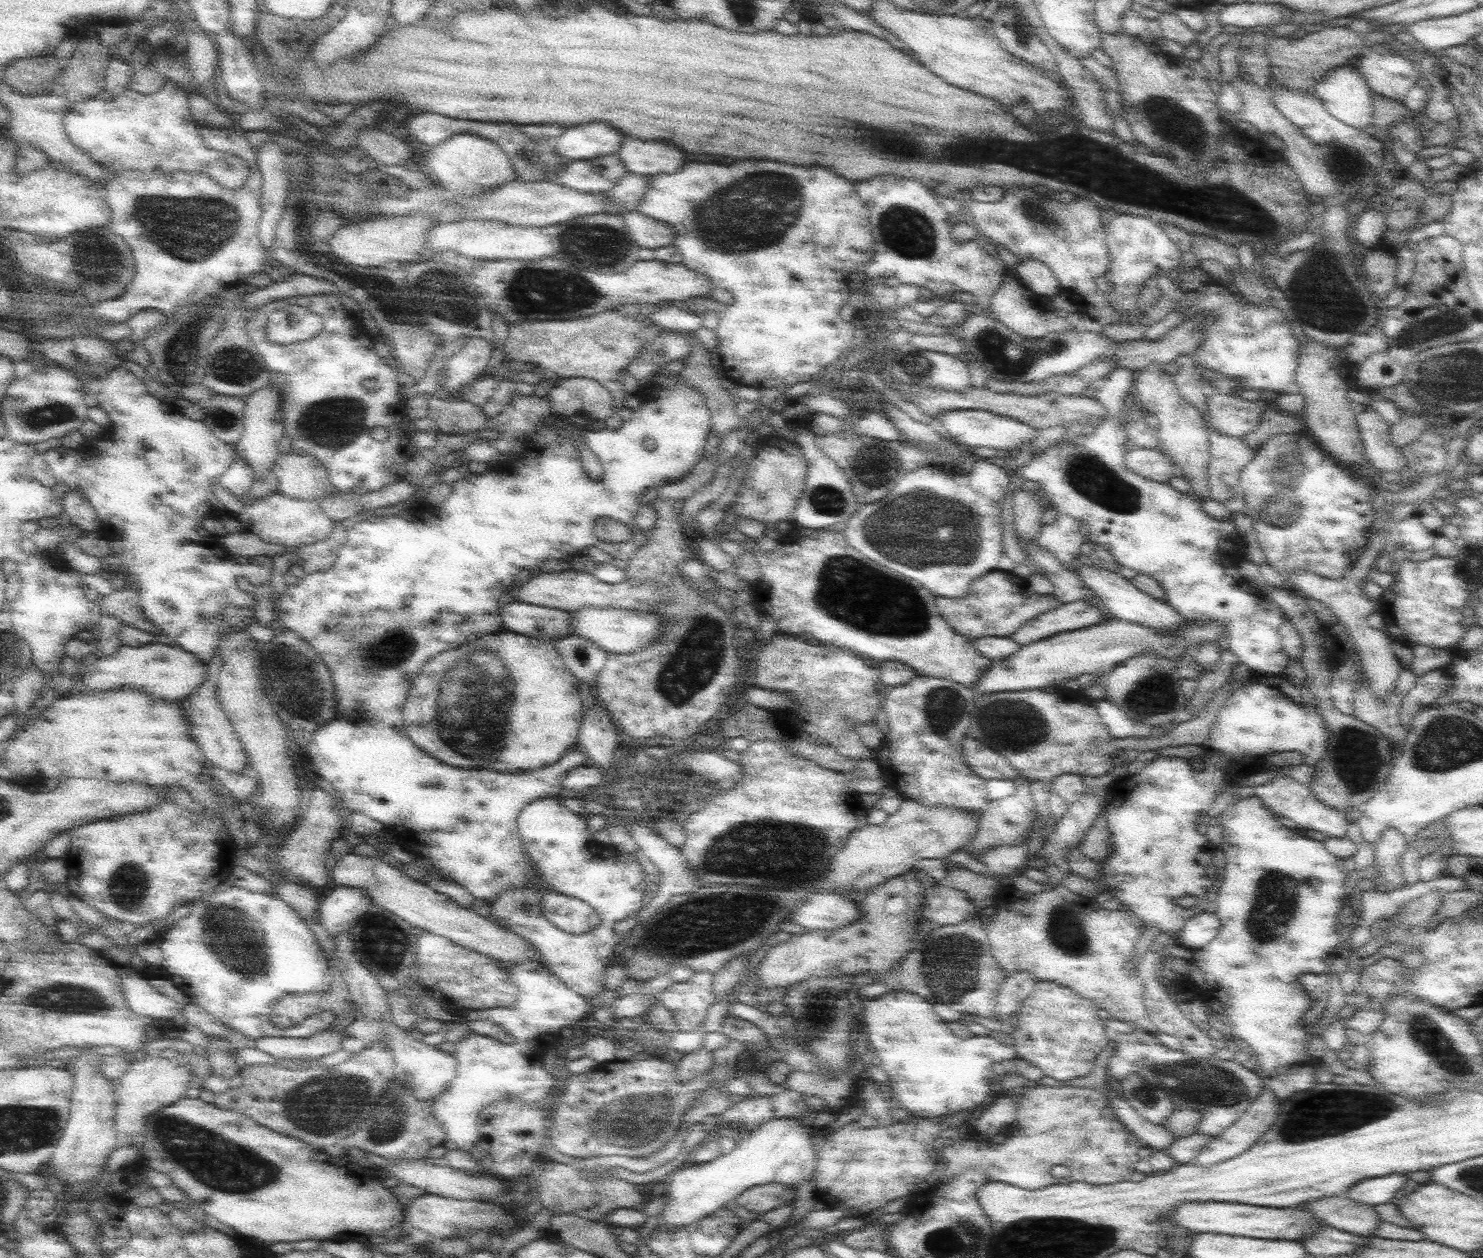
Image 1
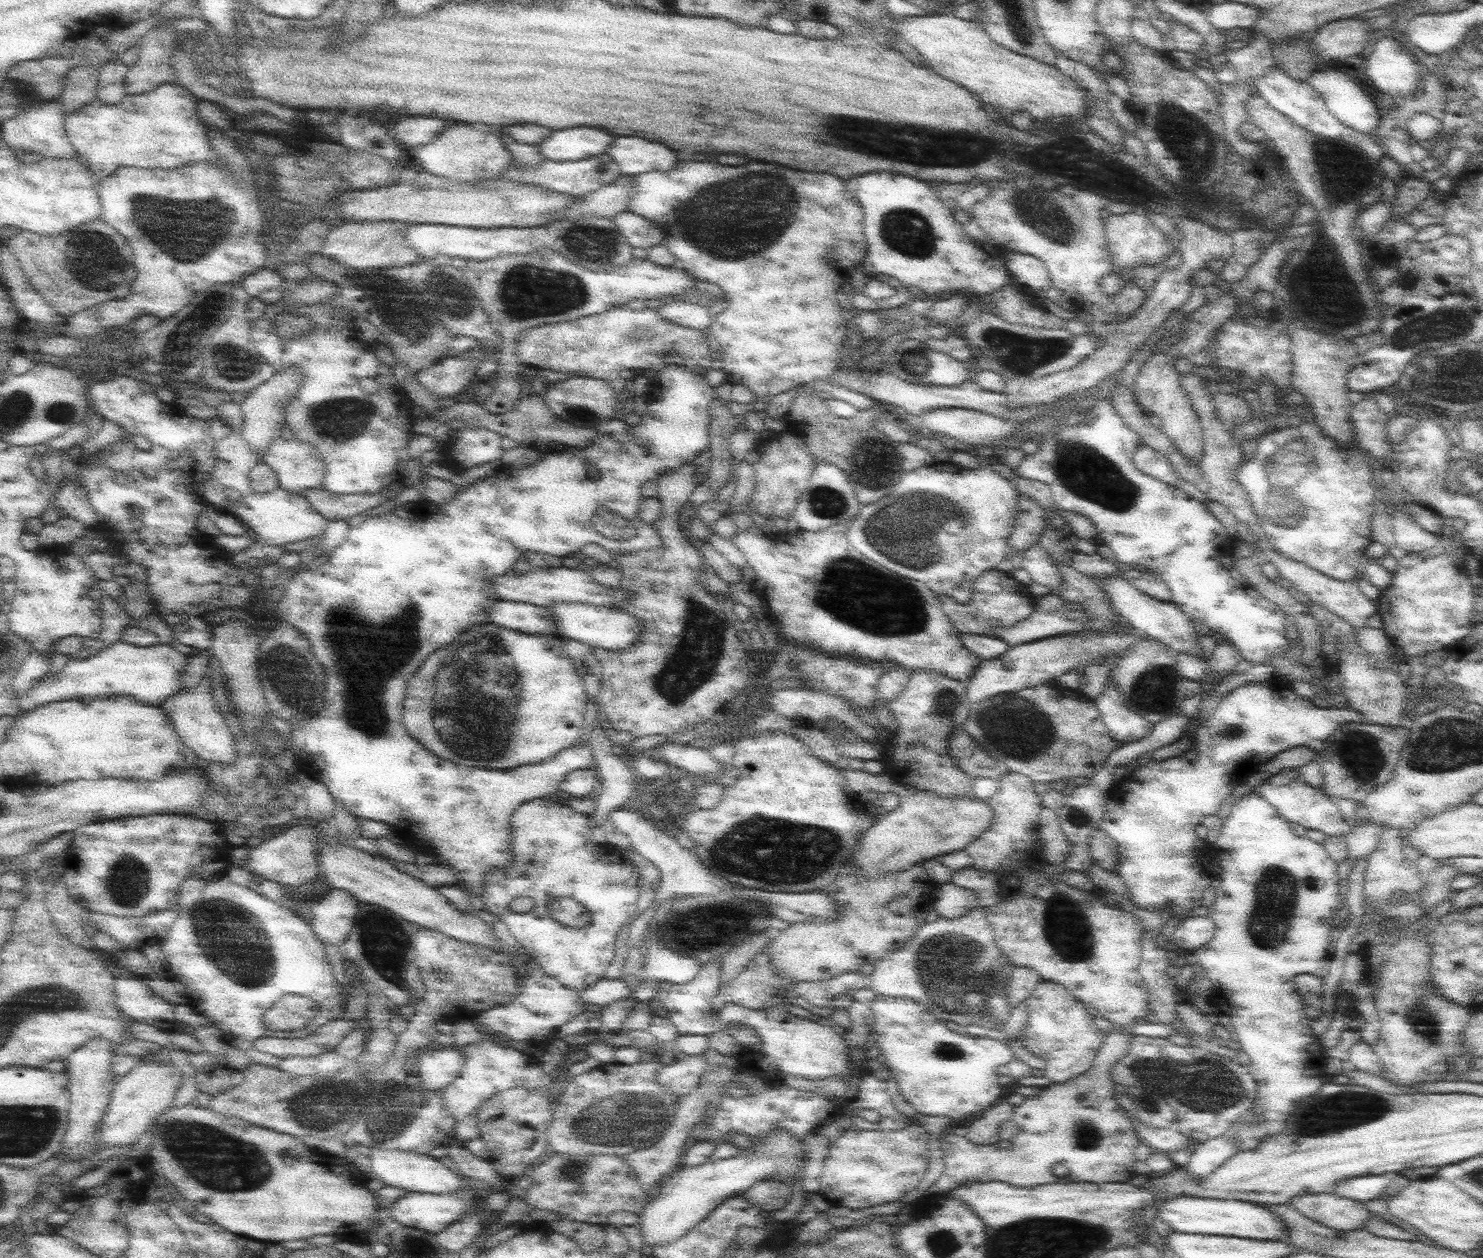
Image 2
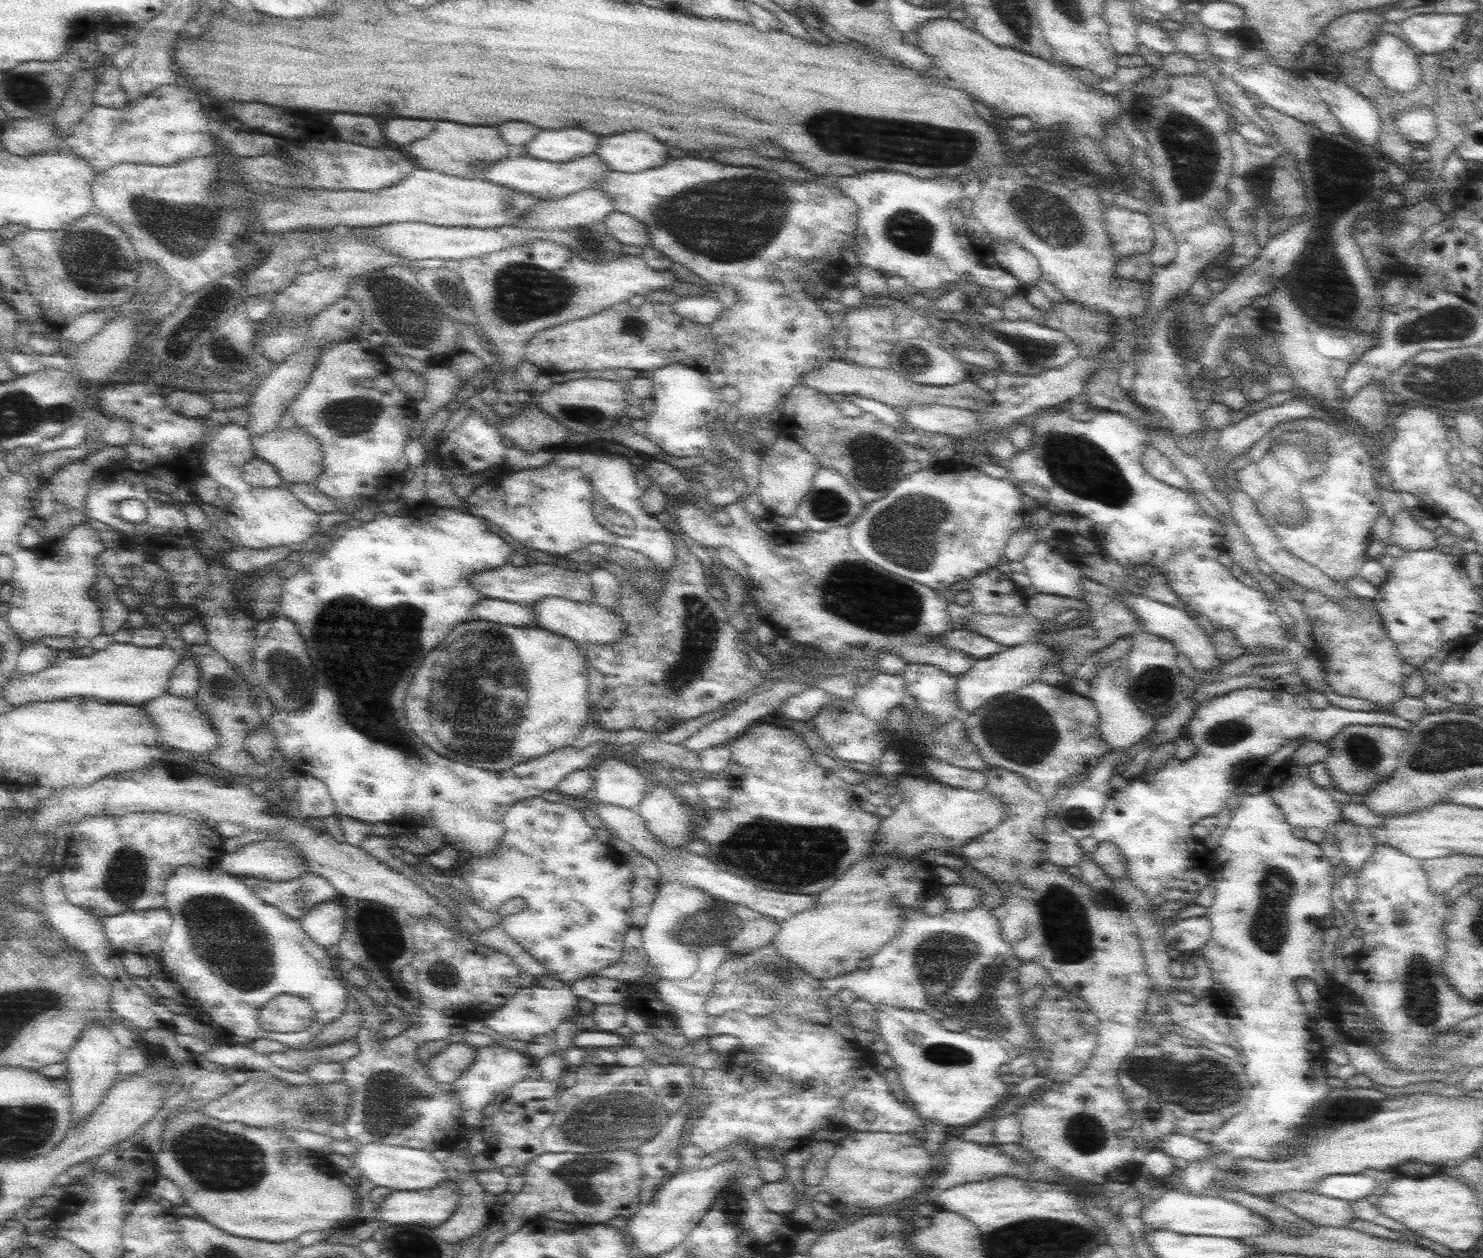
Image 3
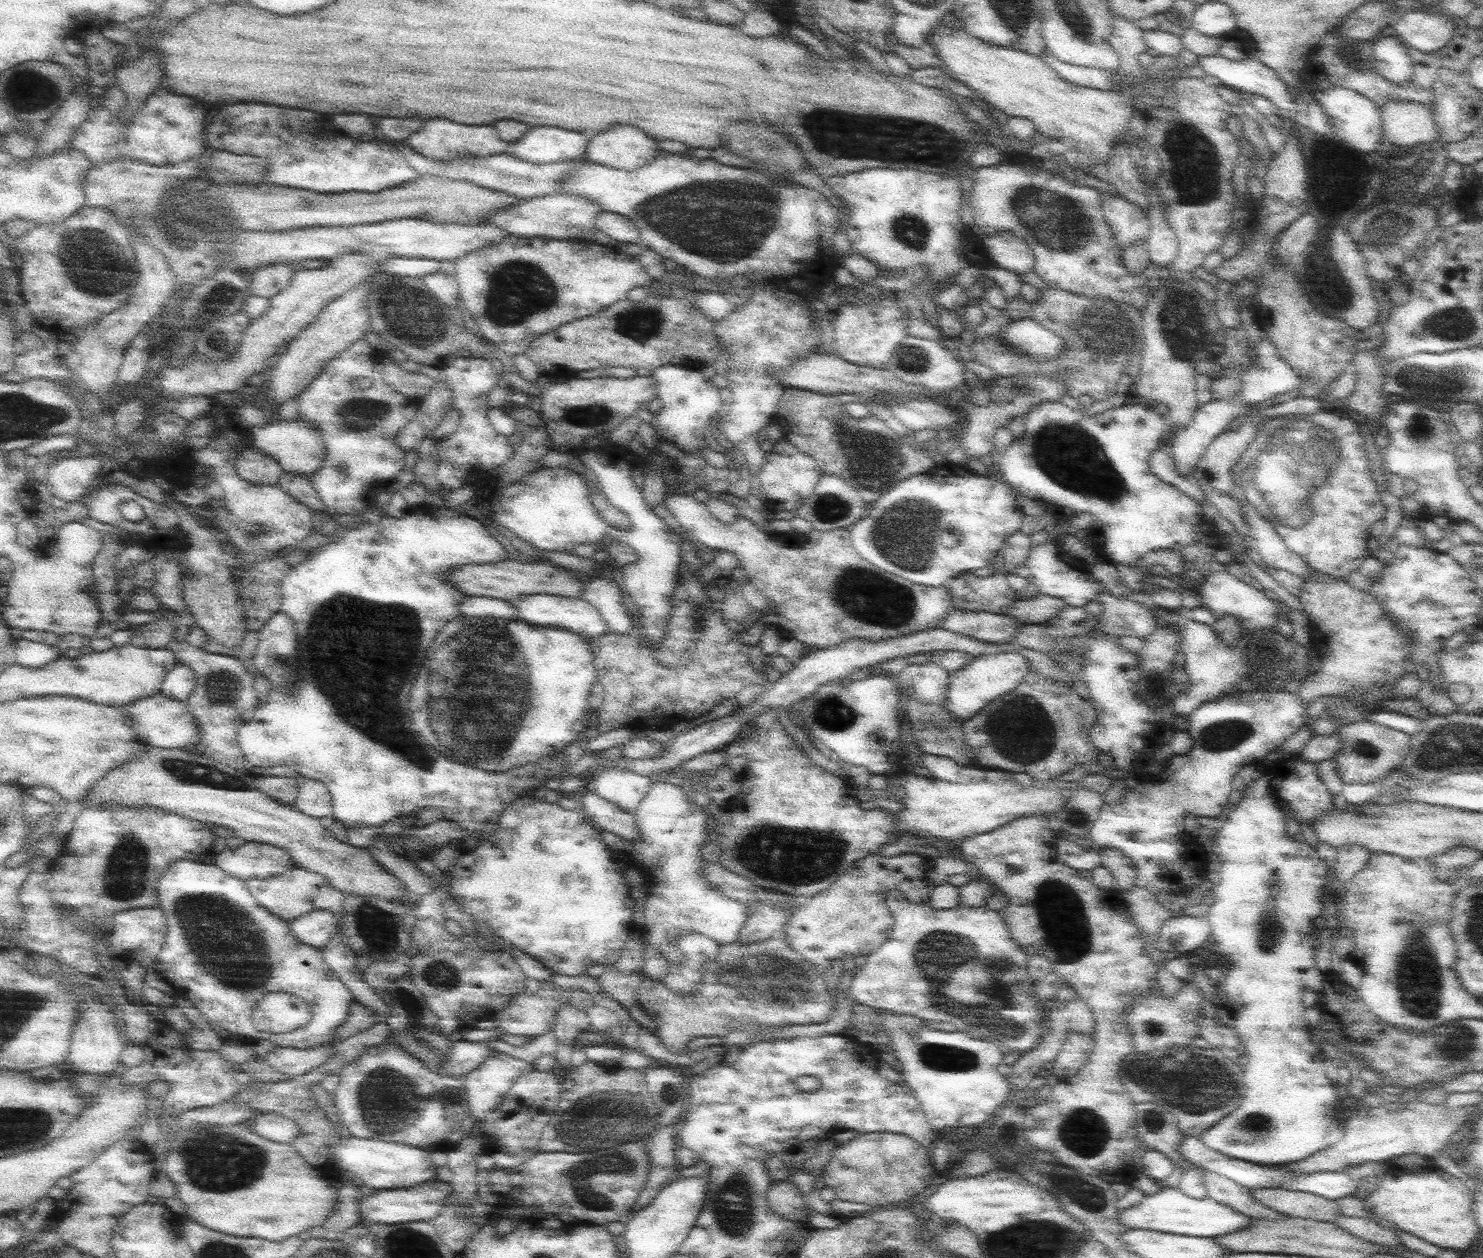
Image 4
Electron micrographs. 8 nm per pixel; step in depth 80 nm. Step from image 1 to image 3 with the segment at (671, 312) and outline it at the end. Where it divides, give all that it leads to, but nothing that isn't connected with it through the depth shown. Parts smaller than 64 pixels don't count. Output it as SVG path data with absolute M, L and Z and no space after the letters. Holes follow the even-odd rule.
M716 296L708 298L682 298L673 304L673 310L681 318L687 318L700 324L711 325L726 309Z

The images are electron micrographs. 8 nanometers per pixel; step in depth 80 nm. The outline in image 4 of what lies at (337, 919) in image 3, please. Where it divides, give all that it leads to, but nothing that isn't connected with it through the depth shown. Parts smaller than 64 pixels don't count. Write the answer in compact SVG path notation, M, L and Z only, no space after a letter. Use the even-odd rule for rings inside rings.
M318 909L290 922L290 932L302 944L322 949L336 933L336 918L332 911Z

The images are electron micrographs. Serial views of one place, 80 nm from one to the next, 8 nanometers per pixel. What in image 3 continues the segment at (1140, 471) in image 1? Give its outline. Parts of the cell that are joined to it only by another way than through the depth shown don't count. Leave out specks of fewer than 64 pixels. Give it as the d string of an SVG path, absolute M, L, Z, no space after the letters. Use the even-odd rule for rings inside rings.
M1153 445L1146 450L1144 455L1144 469L1157 480L1162 480L1175 488L1182 488L1186 492L1194 492L1190 482L1172 465L1171 459L1162 454Z

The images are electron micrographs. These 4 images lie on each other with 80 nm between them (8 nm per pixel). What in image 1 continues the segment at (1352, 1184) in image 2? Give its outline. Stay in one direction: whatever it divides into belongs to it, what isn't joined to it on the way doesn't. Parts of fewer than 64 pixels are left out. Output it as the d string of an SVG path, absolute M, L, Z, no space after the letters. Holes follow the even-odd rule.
M1392 1173L1388 1176L1372 1177L1349 1188L1346 1196L1352 1200L1372 1207L1392 1202L1405 1182L1408 1180L1407 1173Z

